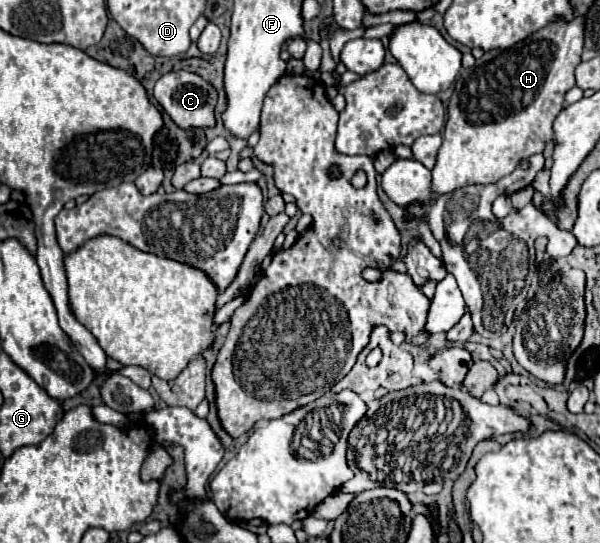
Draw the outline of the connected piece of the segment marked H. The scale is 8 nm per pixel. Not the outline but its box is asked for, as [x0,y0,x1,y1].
[432,16,584,194]

